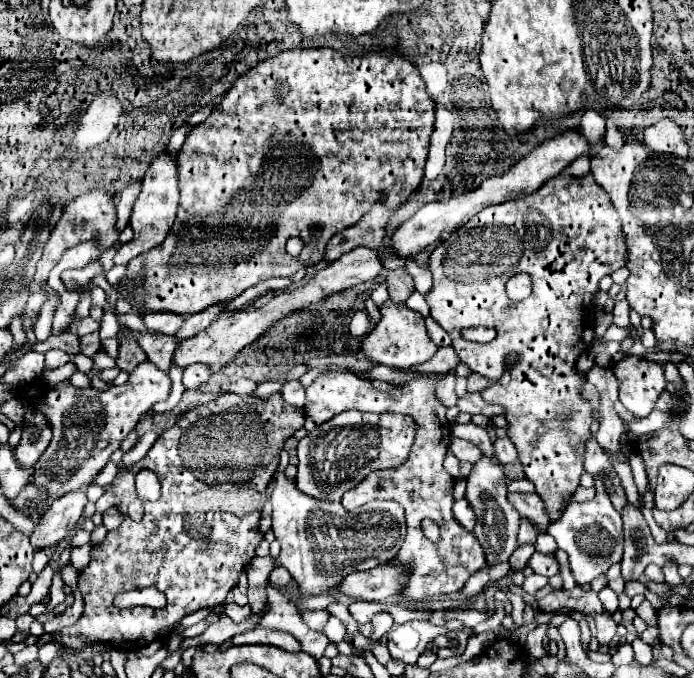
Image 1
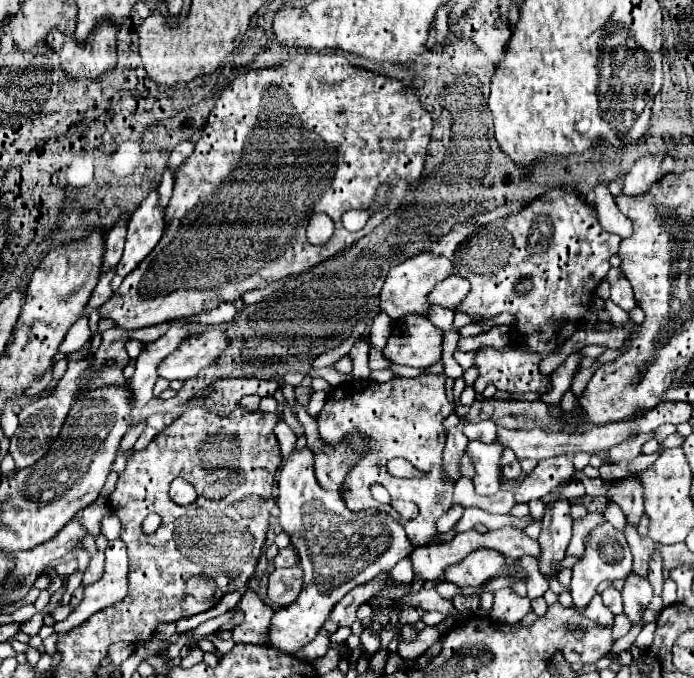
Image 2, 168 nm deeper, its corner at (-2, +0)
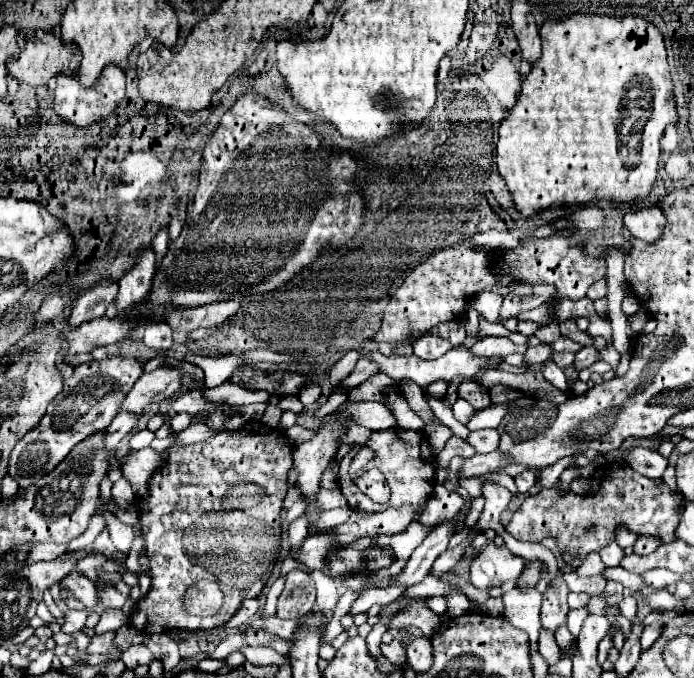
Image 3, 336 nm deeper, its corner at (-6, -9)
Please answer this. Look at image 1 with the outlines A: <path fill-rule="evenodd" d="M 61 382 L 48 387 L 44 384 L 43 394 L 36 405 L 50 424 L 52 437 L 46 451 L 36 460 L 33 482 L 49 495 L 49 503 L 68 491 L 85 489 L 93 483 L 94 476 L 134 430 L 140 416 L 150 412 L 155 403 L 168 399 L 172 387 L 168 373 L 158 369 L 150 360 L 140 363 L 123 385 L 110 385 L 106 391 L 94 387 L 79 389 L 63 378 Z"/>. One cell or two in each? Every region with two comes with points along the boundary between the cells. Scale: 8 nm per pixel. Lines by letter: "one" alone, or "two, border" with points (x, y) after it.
A: one

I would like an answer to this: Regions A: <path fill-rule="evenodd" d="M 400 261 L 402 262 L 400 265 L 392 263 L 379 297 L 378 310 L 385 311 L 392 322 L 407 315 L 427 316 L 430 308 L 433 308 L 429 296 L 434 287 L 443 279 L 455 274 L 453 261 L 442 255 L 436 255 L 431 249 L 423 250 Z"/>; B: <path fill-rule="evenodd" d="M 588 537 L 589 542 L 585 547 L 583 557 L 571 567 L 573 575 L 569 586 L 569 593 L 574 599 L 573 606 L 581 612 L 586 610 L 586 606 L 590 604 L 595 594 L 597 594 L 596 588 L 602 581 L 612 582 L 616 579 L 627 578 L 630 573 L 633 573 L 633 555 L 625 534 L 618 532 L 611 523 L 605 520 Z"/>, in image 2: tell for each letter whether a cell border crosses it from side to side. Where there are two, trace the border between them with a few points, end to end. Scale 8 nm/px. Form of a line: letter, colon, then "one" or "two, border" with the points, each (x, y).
A: one
B: one

